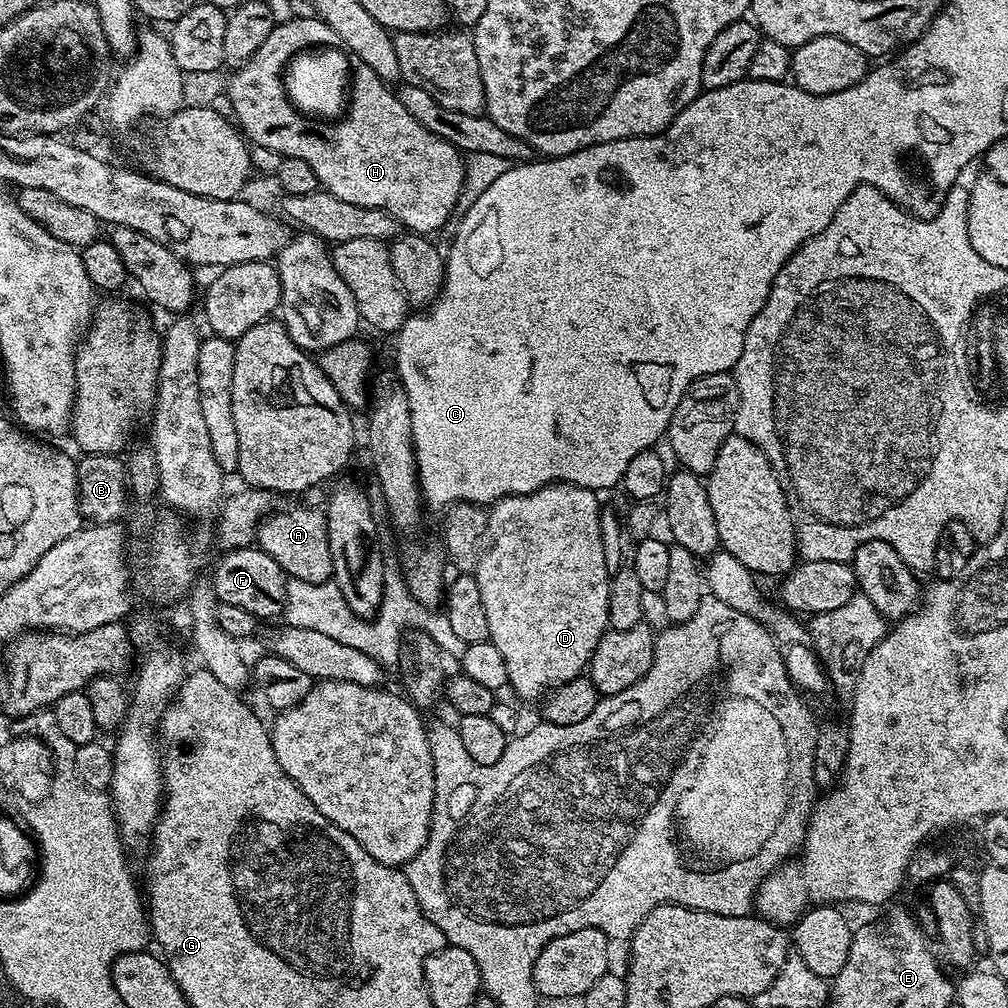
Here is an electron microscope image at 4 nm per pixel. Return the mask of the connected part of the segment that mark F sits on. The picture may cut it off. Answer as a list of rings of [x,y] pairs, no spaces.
[[[258,546],[234,548],[223,555],[210,577],[217,601],[230,606],[242,606],[242,610],[250,610],[250,614],[257,618],[279,617],[286,606],[286,586],[290,578],[281,570],[278,562],[274,562],[274,558],[270,558],[270,554]]]

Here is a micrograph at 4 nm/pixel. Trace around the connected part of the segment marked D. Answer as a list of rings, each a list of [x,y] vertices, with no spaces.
[[[557,482],[547,484],[545,488],[539,488],[525,496],[504,496],[487,509],[486,547],[477,562],[474,575],[478,582],[478,591],[482,594],[482,607],[486,610],[486,623],[490,625],[488,638],[494,646],[498,646],[503,660],[506,661],[507,687],[509,689],[513,688],[524,700],[538,699],[537,701],[539,701],[541,697],[560,684],[570,682],[574,677],[581,675],[587,669],[598,642],[603,638],[605,632],[609,631],[608,603],[610,602],[610,586],[608,582],[610,575],[606,568],[606,559],[602,550],[602,538],[599,530],[602,502],[596,496],[599,495],[591,488]]]

